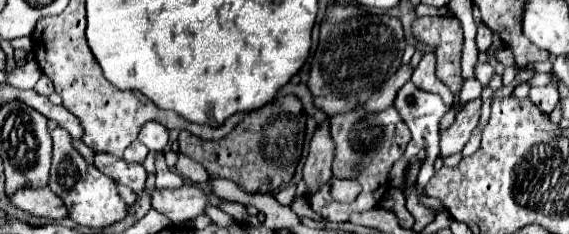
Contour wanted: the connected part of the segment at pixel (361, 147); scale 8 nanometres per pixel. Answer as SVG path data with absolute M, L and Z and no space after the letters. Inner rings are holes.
M389 107L381 113L355 113L351 121L343 121L341 115L331 117L331 139L335 141L335 161L333 161L333 175L335 177L351 177L351 167L355 161L363 161L365 169L359 177L359 183L363 191L359 197L349 203L335 203L329 195L329 185L323 185L317 195L311 199L311 207L319 217L349 217L355 211L369 211L379 205L383 193L387 191L387 173L391 165L403 155L407 143L409 143L409 129L407 125L401 125L401 117L395 111L395 107Z

